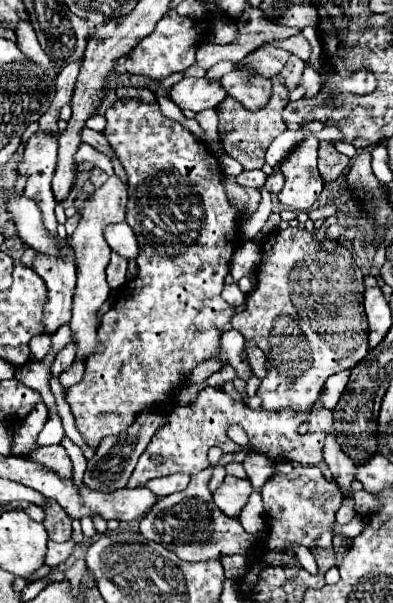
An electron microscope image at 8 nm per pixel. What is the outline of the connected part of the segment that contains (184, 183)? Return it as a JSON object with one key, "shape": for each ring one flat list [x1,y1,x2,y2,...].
{"shape":[[117,99,107,109,105,117,107,127,103,135,115,149,129,177,125,221,135,231,141,251,137,257,137,277,121,289,115,305,101,319,99,341,105,345,105,351,91,355,85,365,83,381,65,389,65,399,75,417,75,427,89,447,97,447,107,435,123,433,137,413,157,407,185,383,193,367,217,355,221,339,219,327,235,313,235,309,223,301,221,289,239,243,239,215,225,195,221,165,201,139,177,121,165,117,157,103]]}

